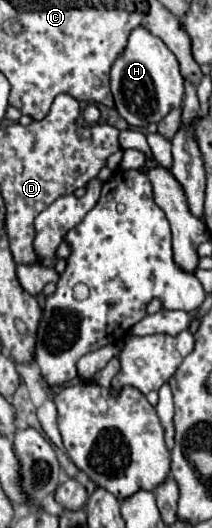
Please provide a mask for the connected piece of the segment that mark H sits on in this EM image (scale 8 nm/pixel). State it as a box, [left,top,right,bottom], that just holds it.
[111,27,185,127]

